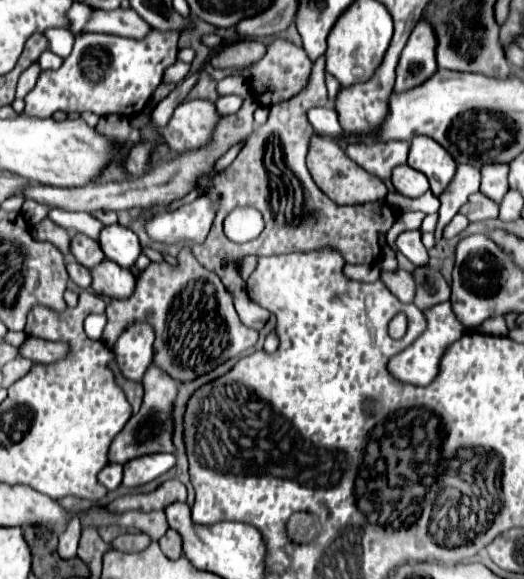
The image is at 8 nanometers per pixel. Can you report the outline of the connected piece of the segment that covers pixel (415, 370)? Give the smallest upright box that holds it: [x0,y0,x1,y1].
[388,303,464,385]

